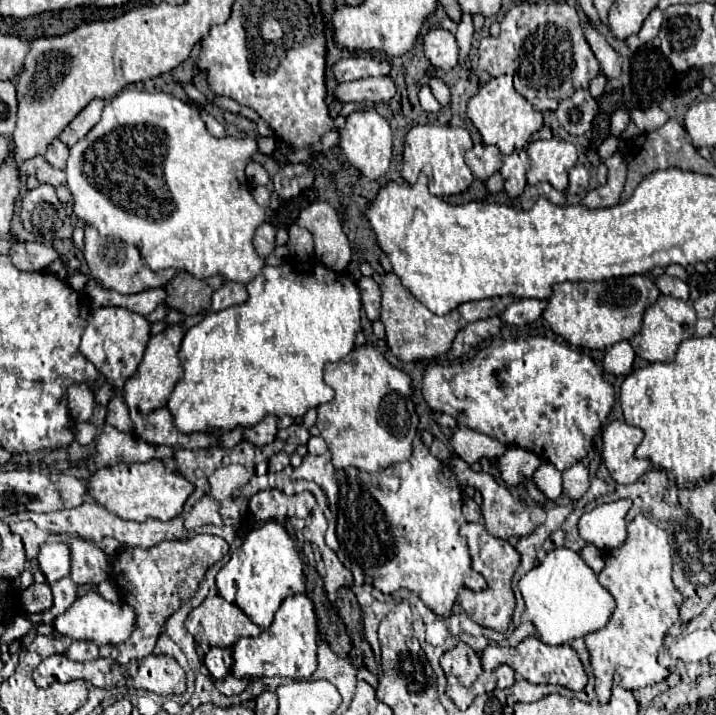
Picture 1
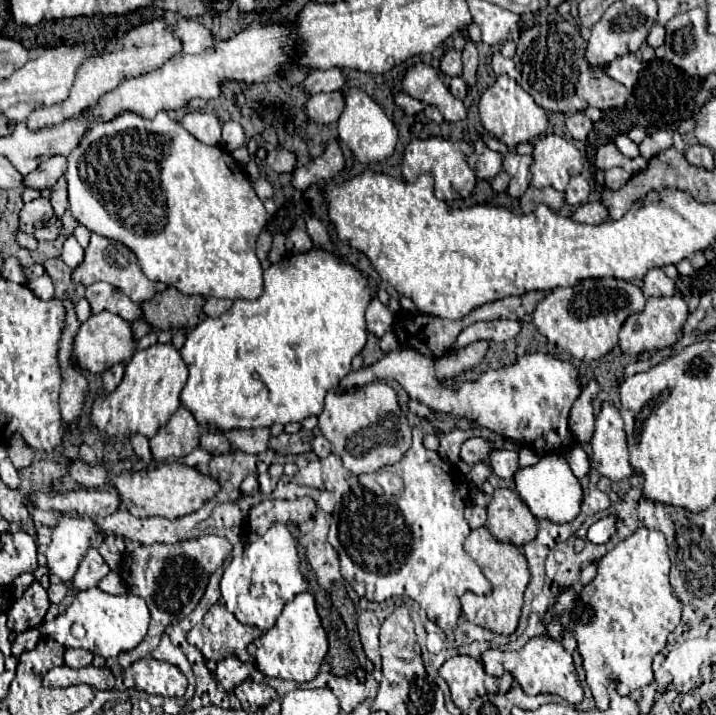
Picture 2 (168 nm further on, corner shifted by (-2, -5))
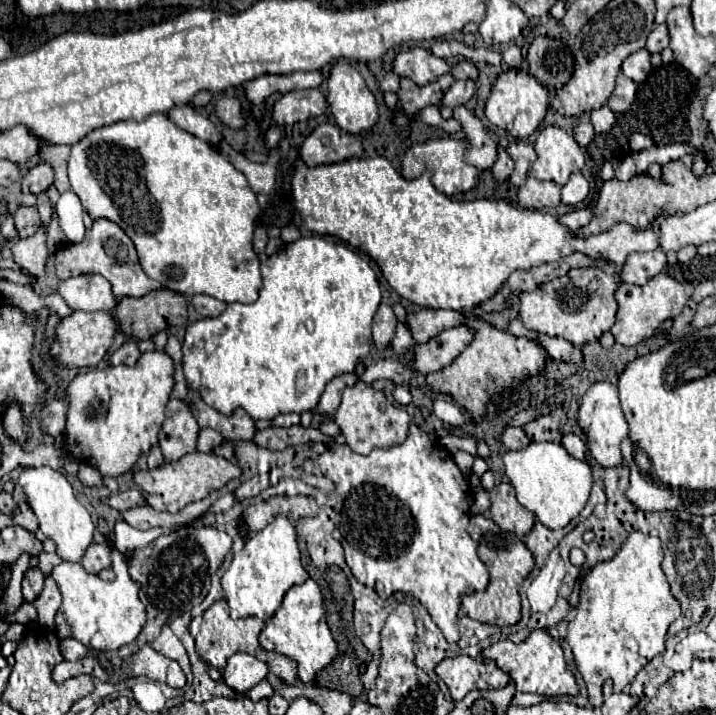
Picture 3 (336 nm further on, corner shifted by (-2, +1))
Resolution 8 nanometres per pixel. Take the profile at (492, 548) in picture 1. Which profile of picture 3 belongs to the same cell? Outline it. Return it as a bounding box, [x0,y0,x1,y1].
[463,515,533,625]

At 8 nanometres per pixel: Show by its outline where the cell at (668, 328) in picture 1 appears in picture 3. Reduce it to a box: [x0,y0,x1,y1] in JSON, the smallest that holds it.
[611,273,687,347]

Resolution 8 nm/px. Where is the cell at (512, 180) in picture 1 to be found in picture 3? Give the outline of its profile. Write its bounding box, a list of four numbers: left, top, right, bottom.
[507,141,537,187]

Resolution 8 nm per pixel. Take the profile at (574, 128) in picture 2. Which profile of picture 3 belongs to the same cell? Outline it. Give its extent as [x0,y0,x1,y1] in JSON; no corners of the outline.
[575,119,593,149]

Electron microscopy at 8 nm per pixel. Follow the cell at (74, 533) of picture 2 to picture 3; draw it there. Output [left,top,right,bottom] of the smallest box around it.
[19,467,95,563]

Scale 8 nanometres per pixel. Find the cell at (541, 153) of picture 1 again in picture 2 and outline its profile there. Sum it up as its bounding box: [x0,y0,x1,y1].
[533,135,583,191]

